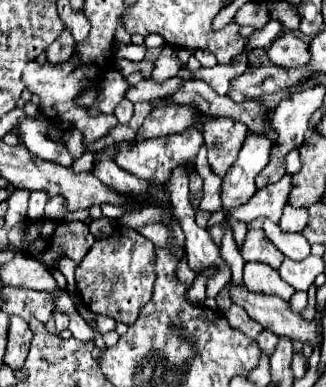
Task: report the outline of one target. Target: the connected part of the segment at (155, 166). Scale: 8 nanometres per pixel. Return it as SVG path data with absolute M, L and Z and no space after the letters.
M197 127L187 129L185 133L161 137L161 139L149 139L149 141L139 141L139 143L119 143L119 153L115 157L117 165L125 169L127 173L133 173L135 177L143 181L153 181L153 185L165 187L171 181L173 169L175 167L185 167L187 171L195 171L195 157L199 153L199 147L203 145L203 135Z

